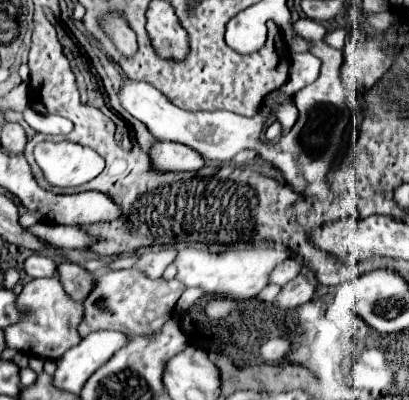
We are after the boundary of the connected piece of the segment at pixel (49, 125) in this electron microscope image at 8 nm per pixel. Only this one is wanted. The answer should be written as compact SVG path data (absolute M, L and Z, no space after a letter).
M26 109L24 119L34 131L40 131L40 133L70 133L72 131L72 123L58 115L38 115L36 111Z

